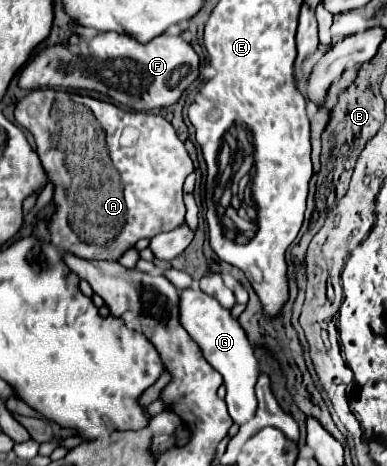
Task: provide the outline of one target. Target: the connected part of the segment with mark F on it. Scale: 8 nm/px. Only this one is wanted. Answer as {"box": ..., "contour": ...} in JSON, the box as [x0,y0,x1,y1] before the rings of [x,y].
{"box":[16,27,200,112],"contour":[[[169,27],[146,44],[118,32],[104,32],[82,42],[52,44],[38,50],[30,62],[26,62],[26,66],[16,74],[16,82],[22,90],[90,90],[138,112],[170,106],[178,102],[182,92],[198,76],[200,58],[192,46],[182,40],[183,31],[180,27]]]}

